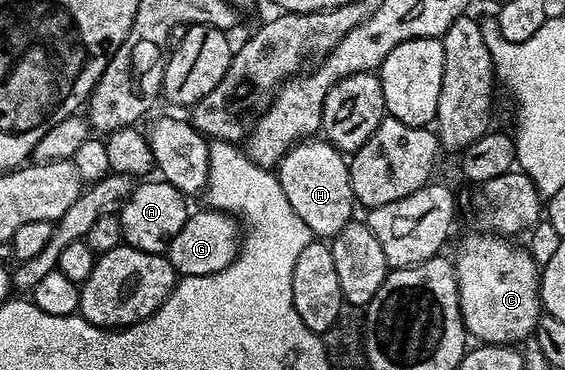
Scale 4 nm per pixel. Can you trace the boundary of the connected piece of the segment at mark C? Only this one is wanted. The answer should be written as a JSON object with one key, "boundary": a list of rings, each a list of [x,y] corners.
{"boundary":[[[489,231],[473,233],[461,241],[457,257],[453,261],[453,270],[459,287],[459,307],[465,324],[466,334],[470,338],[486,345],[513,345],[524,342],[534,336],[537,320],[543,315],[541,307],[541,275],[539,267],[531,259],[528,248],[516,249],[513,241]]]}

